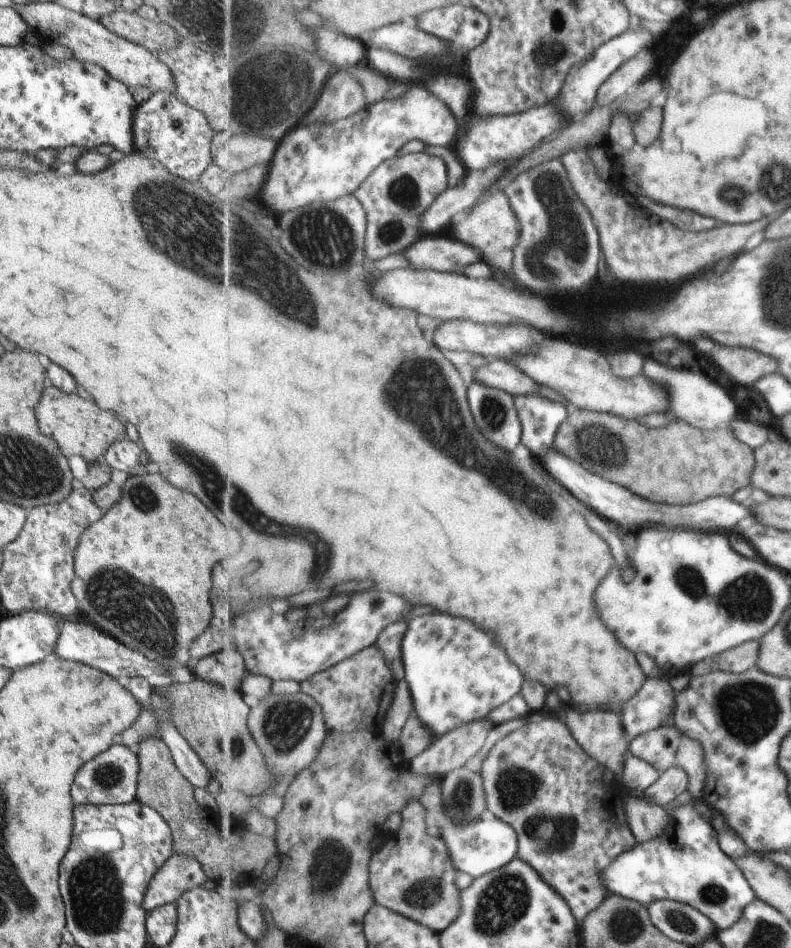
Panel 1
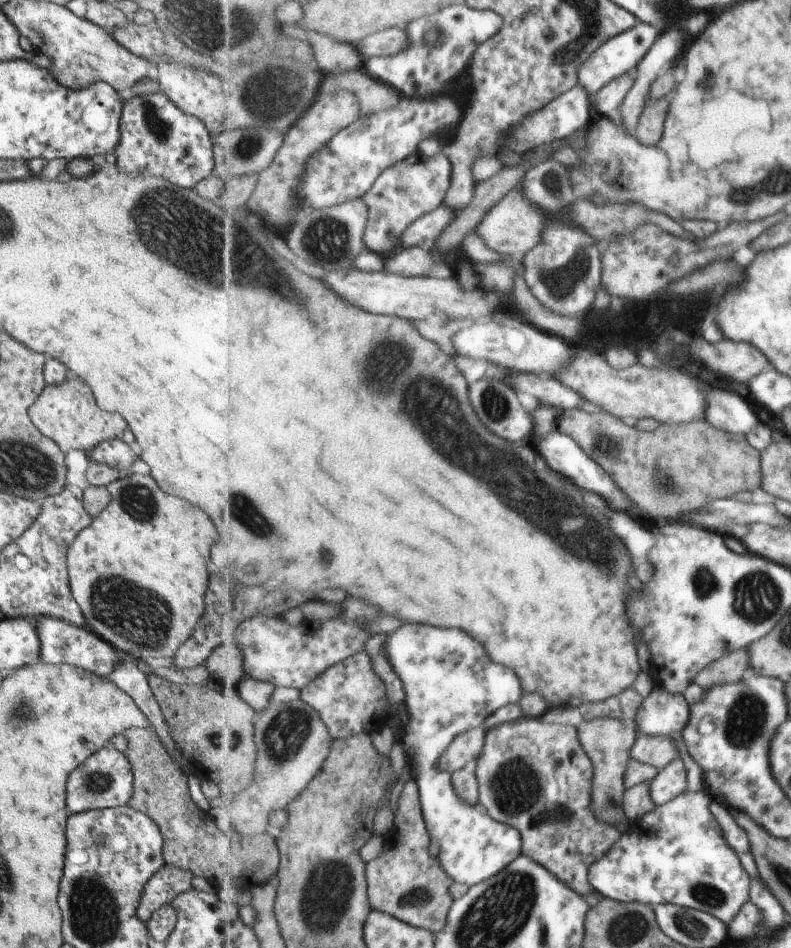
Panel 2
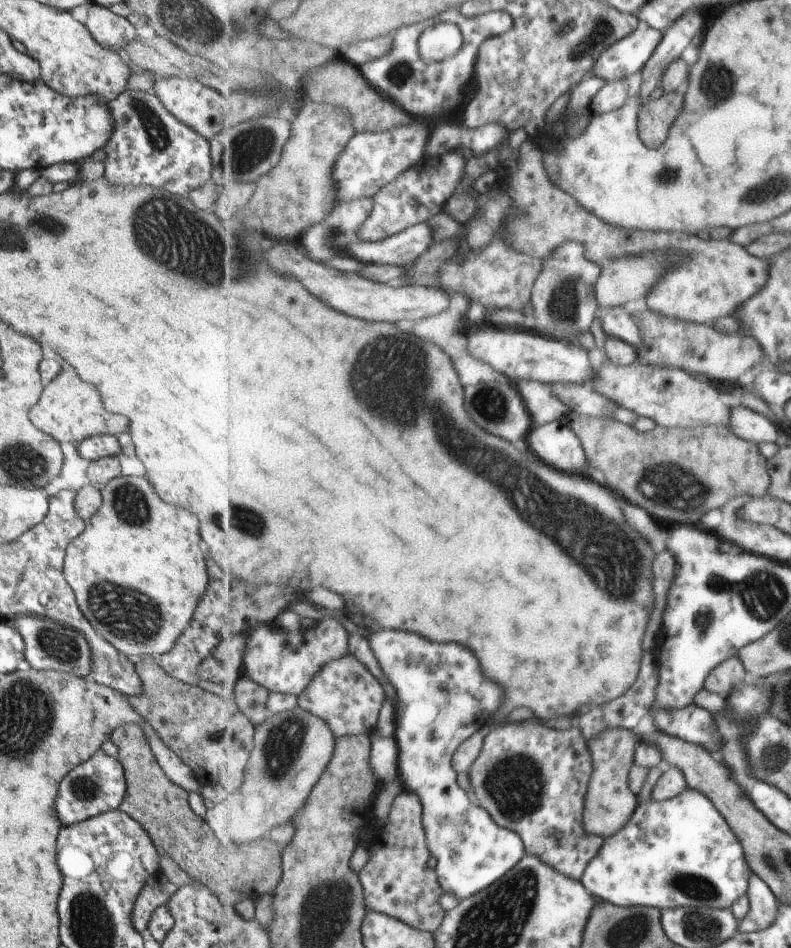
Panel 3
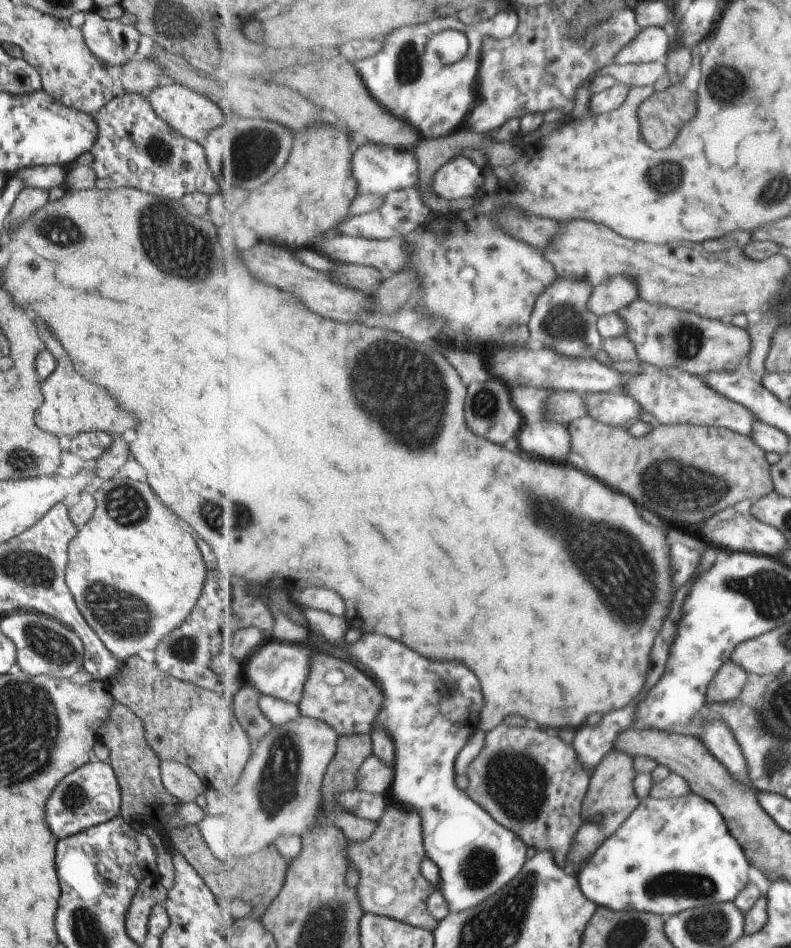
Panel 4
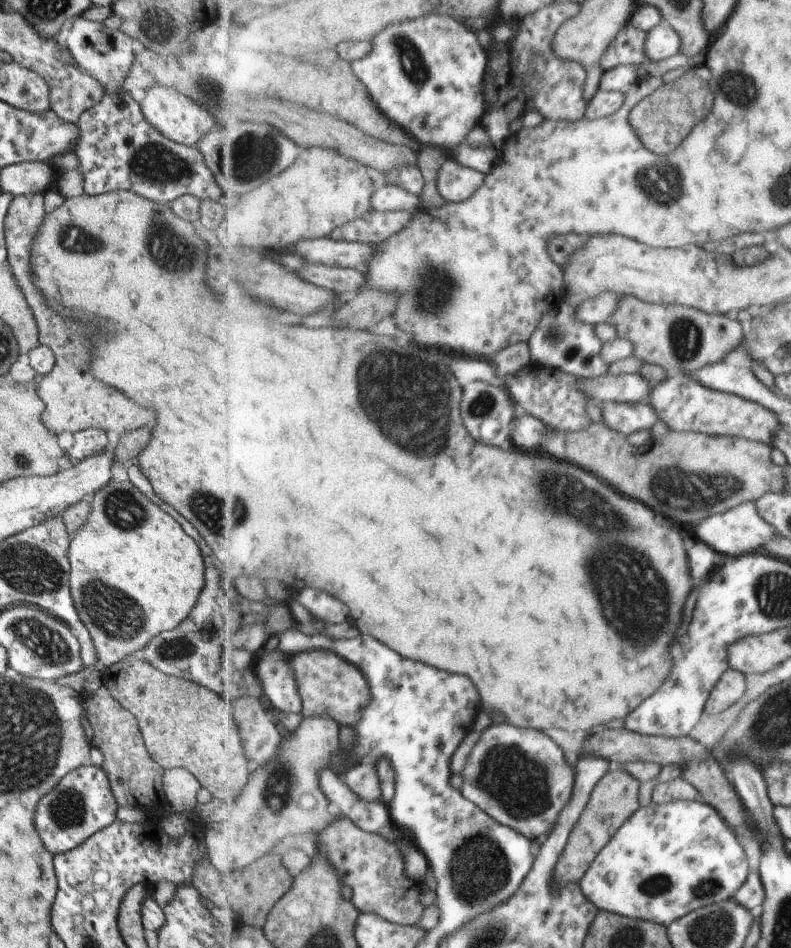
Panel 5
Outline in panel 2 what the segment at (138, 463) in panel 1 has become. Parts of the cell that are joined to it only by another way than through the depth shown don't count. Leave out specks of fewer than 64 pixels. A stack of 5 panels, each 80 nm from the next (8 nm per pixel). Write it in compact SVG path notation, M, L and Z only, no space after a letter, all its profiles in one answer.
M117 438L97 442L89 452L84 454L89 462L111 466L113 470L117 470L117 473L119 470L125 470L131 464L131 460L137 457L137 451L133 446L128 446Z

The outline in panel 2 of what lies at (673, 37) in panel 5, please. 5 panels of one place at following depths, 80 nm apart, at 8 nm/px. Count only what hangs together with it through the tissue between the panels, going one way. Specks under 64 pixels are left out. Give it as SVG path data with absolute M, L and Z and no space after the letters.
M639 21L638 25L632 30L611 39L598 50L595 50L586 62L582 63L581 69L578 70L577 86L582 85L588 96L593 98L599 93L599 90L602 90L616 77L624 76L633 71L637 72L640 63L649 54L655 42L660 38L661 33L660 28L647 22Z

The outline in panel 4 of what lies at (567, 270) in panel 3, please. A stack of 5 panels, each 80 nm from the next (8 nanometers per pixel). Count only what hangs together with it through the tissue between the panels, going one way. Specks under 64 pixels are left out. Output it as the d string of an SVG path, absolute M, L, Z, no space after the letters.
M559 276L557 282L551 284L543 292L543 298L539 298L539 302L535 304L535 318L531 318L531 342L529 342L529 346L533 346L535 349L549 346L549 348L568 357L595 359L595 352L597 352L597 348L603 348L605 339L599 336L599 332L597 332L597 316L587 306L593 291L594 288L587 277L571 280L567 276Z

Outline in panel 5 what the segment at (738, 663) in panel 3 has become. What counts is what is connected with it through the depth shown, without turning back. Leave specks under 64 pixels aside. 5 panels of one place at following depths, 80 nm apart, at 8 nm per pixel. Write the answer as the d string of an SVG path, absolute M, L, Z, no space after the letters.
M729 668L721 676L721 682L717 682L715 690L711 692L709 702L707 702L705 708L707 714L721 714L721 712L729 710L729 706L733 706L733 704L741 700L745 692L747 692L745 674Z

